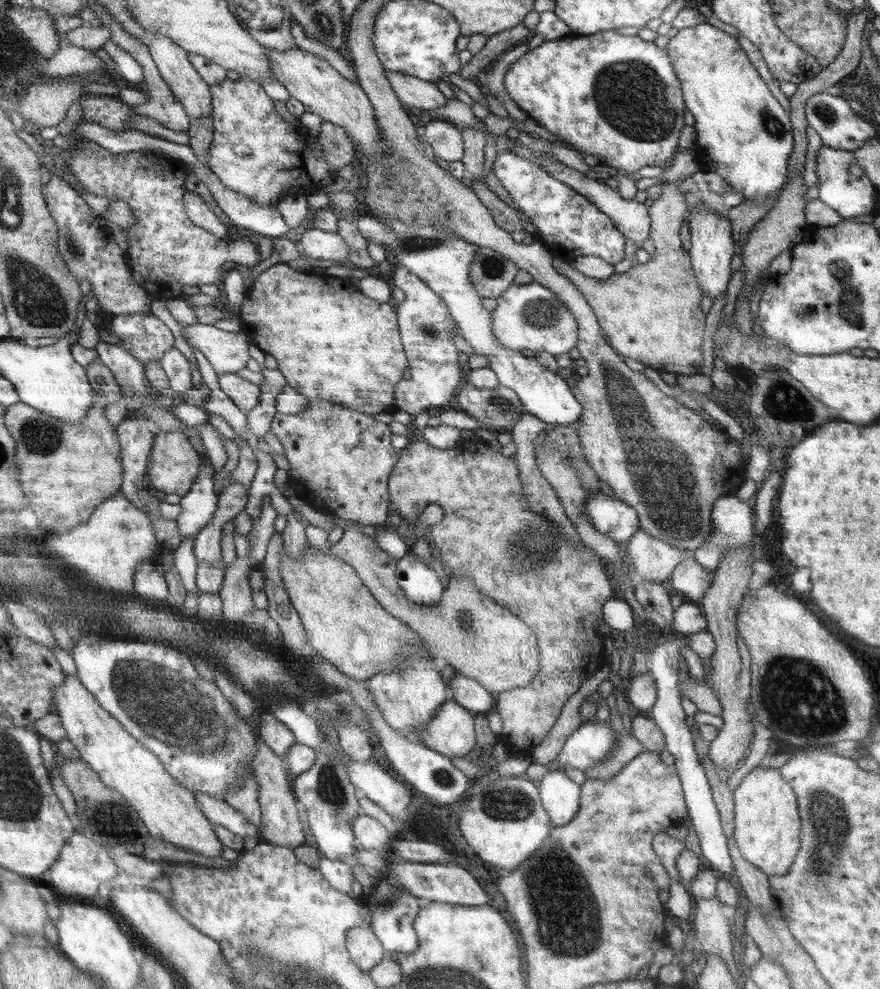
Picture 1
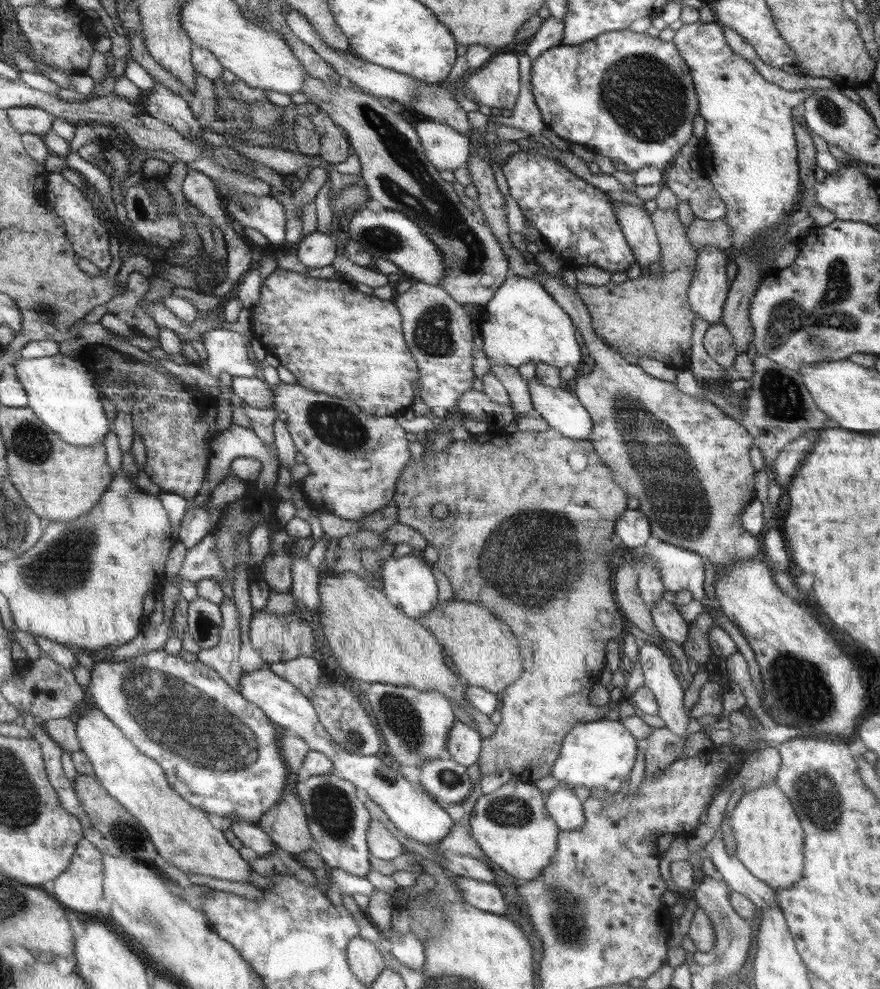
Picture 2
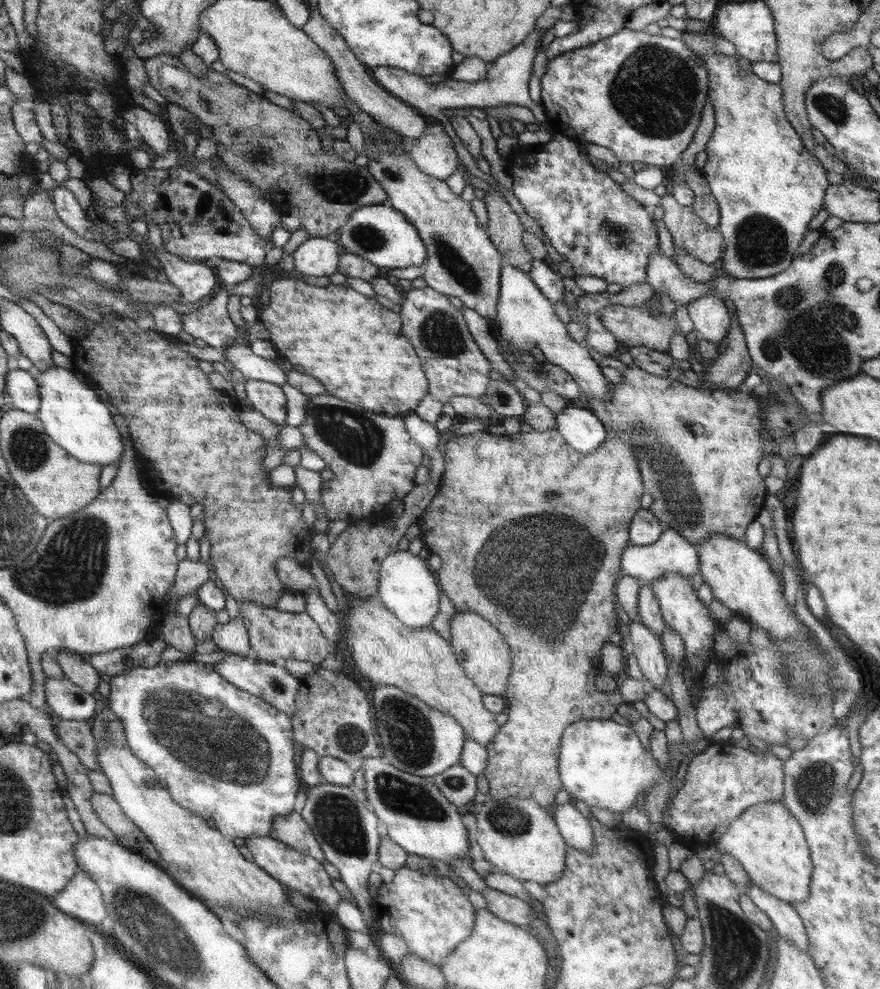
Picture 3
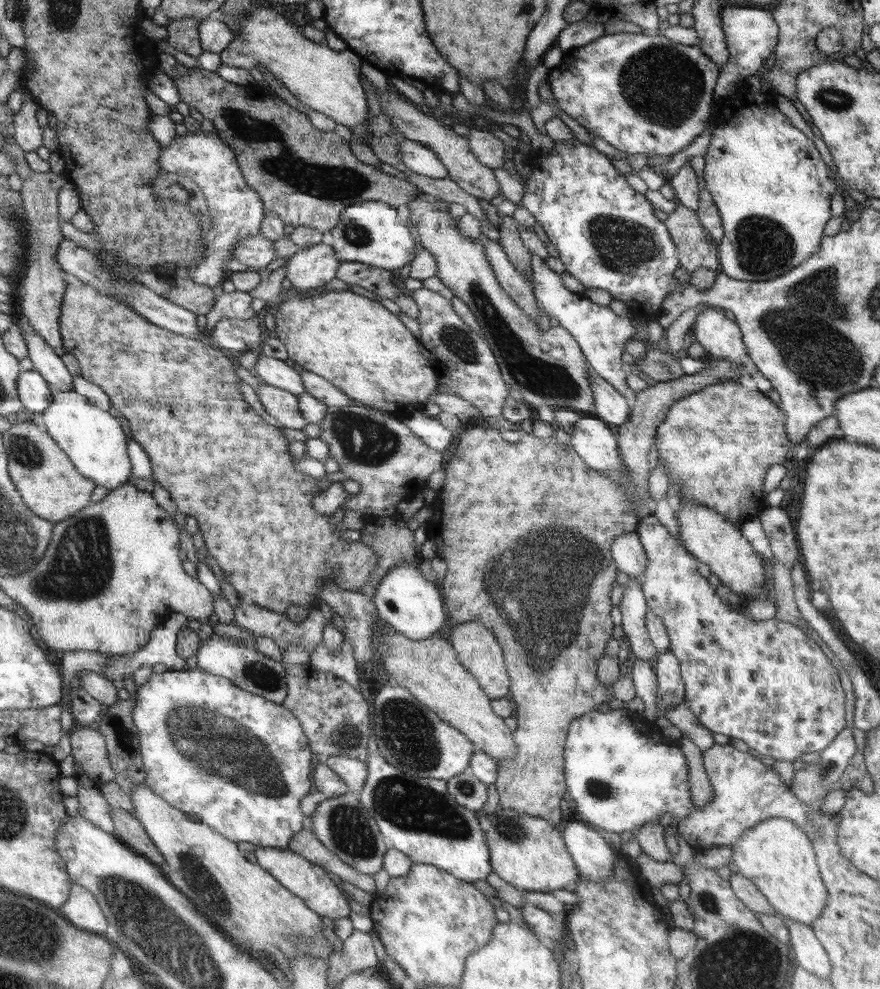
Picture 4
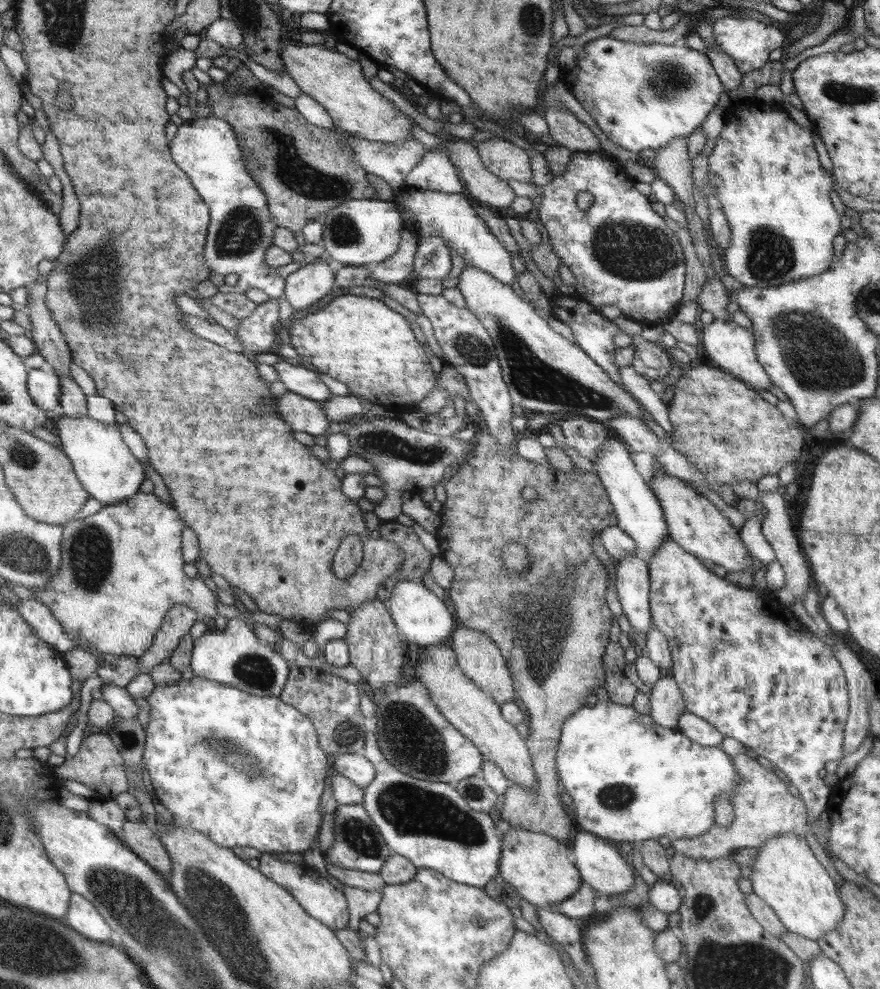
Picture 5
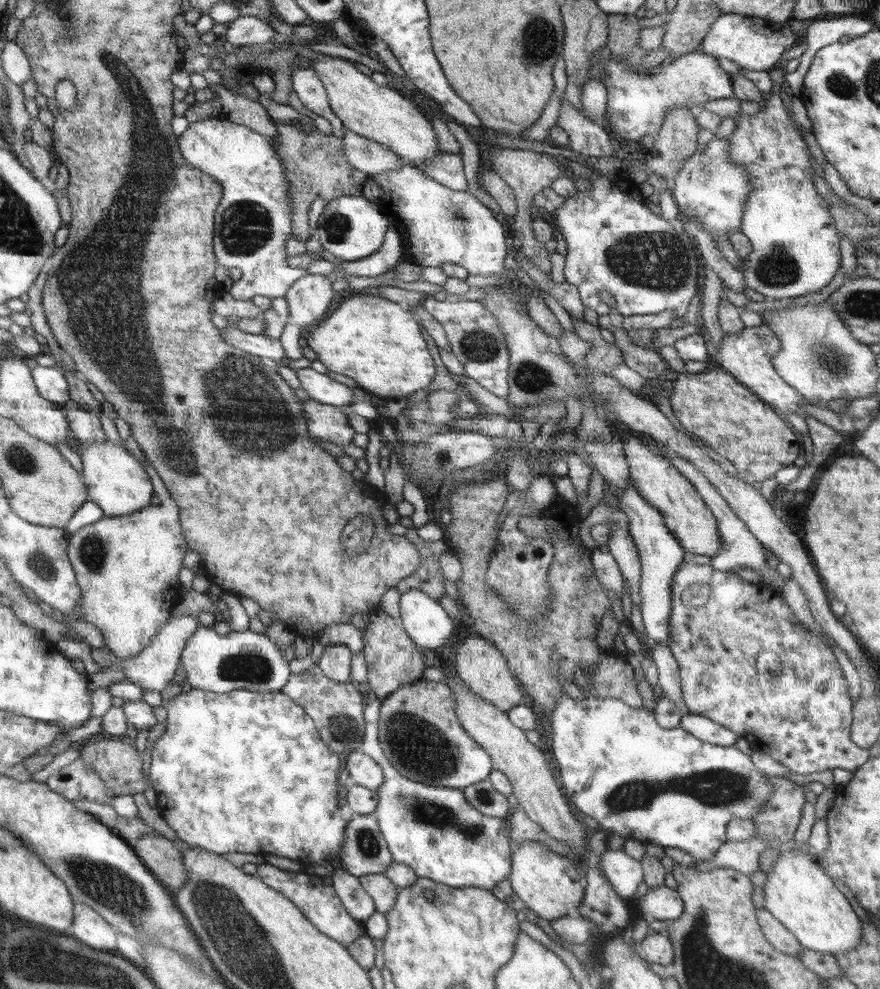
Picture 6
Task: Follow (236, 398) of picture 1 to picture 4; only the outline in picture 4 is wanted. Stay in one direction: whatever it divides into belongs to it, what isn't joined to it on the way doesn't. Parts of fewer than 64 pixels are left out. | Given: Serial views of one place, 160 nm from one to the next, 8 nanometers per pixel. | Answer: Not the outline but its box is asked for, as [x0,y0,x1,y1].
[255,381,307,430]

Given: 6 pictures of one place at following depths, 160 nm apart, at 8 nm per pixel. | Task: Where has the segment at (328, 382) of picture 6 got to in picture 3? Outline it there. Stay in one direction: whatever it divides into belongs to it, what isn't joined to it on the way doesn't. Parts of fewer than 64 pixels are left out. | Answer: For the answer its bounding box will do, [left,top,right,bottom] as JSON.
[224,341,287,385]

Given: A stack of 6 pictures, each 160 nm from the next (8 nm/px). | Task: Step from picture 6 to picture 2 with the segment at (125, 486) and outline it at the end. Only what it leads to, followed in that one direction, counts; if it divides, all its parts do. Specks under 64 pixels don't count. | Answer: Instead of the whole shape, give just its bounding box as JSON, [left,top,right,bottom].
[14,350,110,447]

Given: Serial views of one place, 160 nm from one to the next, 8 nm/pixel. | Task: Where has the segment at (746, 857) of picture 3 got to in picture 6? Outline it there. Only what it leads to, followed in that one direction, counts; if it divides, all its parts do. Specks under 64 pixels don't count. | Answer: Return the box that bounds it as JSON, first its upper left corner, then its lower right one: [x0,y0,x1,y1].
[764,849,862,956]

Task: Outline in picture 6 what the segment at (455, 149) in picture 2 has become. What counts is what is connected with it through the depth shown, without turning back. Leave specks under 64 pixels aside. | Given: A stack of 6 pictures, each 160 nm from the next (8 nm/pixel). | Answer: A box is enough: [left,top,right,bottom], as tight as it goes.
[343,130,405,177]

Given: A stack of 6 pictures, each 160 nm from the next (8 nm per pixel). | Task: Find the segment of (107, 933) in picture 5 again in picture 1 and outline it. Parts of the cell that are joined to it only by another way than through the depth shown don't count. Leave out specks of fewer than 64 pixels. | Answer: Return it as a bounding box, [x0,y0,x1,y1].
[40,833,116,902]

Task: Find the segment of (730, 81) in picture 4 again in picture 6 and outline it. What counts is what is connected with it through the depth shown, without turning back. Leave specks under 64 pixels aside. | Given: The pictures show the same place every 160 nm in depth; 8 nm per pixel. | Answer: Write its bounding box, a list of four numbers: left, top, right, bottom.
[697,14,799,72]

